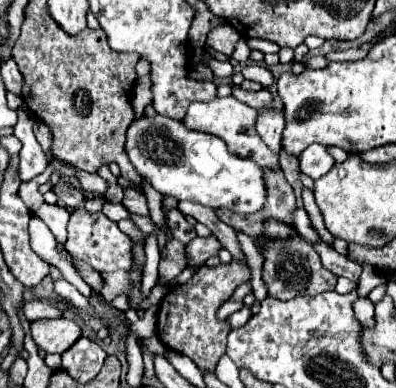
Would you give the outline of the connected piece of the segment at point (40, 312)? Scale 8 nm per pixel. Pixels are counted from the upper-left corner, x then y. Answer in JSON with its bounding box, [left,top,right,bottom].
[22,299,60,321]

